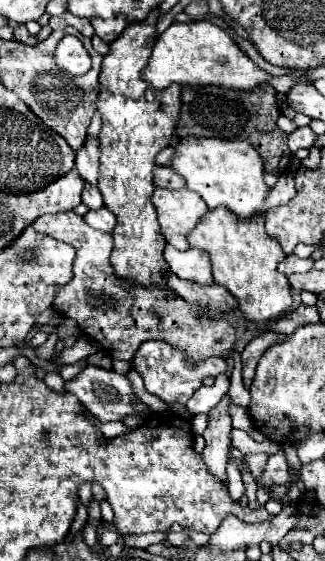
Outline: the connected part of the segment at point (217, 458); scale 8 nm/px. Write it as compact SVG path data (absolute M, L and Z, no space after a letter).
M224 396L216 408L212 408L208 412L208 428L202 434L206 440L206 448L202 452L202 458L208 466L208 472L218 478L224 486L228 484L228 474L226 474L226 466L228 466L228 452L230 452L230 416L228 416L228 404L230 398Z

